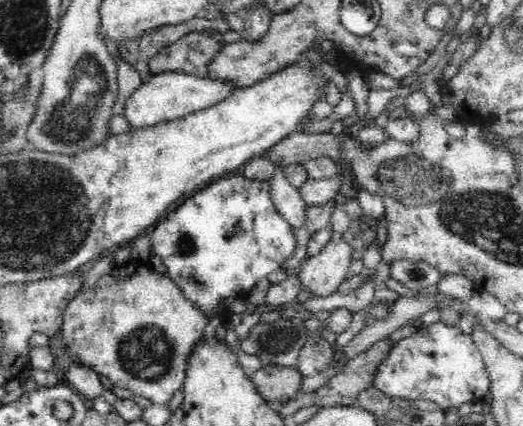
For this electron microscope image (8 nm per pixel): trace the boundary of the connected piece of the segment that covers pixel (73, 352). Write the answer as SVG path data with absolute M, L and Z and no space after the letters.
M142 264L134 275L112 268L104 273L90 289L79 292L64 312L61 328L66 352L76 365L91 368L96 374L108 378L114 387L128 389L135 395L146 397L152 404L169 403L176 391L185 383L189 356L203 337L209 317L186 299L182 290L167 274L155 272Z

